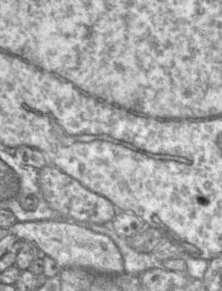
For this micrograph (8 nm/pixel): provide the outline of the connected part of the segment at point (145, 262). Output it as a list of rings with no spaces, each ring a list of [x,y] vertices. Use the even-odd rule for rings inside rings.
[[[74,222],[80,226],[91,229],[94,232],[101,233],[110,237],[119,248],[123,257],[124,272],[132,275],[157,267],[161,262],[157,261],[151,253],[141,253],[133,249],[127,239],[119,236],[110,228],[110,225],[95,224],[89,222]]]

